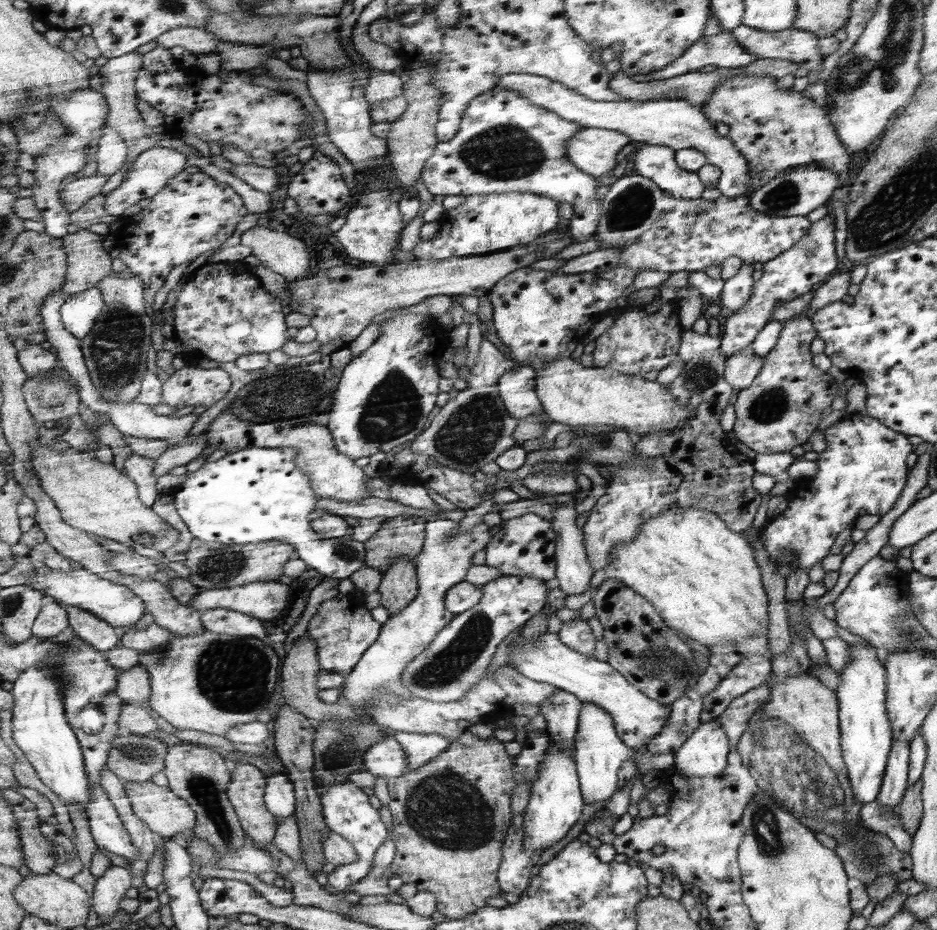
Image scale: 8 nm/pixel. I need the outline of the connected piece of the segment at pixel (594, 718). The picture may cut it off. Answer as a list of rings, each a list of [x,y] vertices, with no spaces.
[[[582,703],[579,714],[579,731],[576,732],[574,744],[574,760],[578,769],[579,783],[581,784],[583,799],[586,804],[612,797],[618,782],[618,770],[627,760],[634,759],[638,776],[645,775],[652,768],[668,769],[675,764],[673,754],[648,754],[644,751],[633,752],[624,745],[622,738],[615,728],[615,722],[604,708],[596,704]]]

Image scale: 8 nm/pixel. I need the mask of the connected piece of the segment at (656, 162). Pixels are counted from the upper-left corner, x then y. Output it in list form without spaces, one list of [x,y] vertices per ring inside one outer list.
[[[642,142],[629,159],[634,160],[638,174],[655,181],[672,198],[700,199],[704,181],[700,180],[698,172],[691,173],[679,166],[675,151],[667,146]]]

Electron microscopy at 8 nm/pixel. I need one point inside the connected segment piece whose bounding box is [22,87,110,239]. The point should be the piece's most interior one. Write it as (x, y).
(84, 113)

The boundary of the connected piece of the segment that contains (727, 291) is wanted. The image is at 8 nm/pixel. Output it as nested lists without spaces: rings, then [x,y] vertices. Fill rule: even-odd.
[[[743,264],[736,276],[725,281],[719,302],[724,314],[740,310],[749,301],[755,284],[754,271],[752,265]]]

